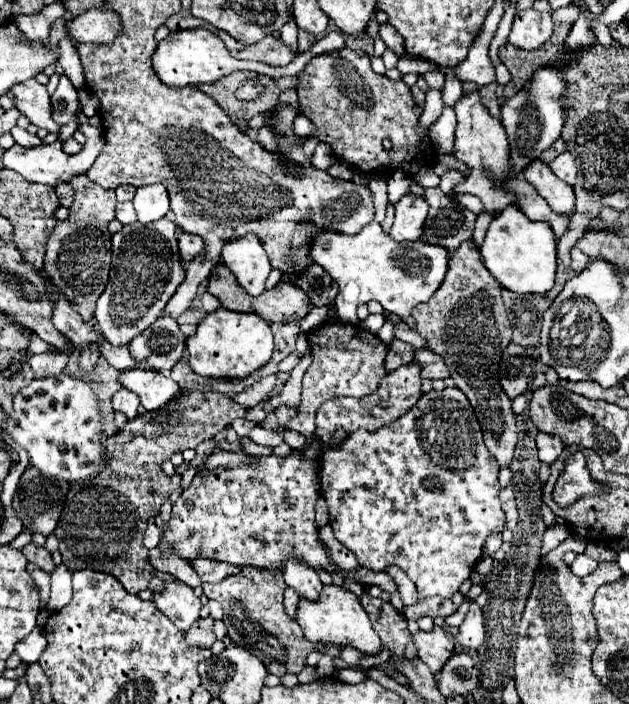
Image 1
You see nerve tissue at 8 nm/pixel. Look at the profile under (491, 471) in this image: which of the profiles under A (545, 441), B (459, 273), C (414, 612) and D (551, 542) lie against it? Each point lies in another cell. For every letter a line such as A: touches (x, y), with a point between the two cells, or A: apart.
A: apart
B: touches (479, 425)
C: touches (433, 596)
D: apart

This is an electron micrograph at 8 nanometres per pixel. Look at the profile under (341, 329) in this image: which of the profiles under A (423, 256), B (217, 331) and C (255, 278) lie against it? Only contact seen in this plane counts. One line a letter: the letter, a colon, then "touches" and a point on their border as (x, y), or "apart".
A: touches (347, 322)
B: apart
C: apart

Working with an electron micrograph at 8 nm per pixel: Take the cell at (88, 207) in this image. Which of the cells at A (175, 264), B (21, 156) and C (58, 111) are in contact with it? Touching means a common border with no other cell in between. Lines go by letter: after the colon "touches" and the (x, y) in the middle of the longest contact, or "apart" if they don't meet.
A: touches (108, 275)
B: touches (77, 174)
C: apart

